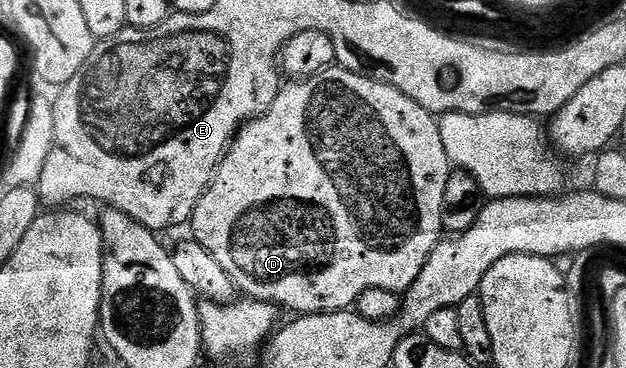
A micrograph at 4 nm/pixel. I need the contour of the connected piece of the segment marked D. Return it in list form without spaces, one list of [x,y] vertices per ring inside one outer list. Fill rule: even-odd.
[[[336,64],[328,66],[325,70],[320,70],[315,76],[298,78],[290,81],[288,84],[290,86],[283,87],[284,85],[282,85],[276,91],[278,94],[273,98],[273,107],[266,114],[265,111],[258,113],[253,121],[246,122],[238,130],[237,137],[230,143],[229,149],[225,151],[224,158],[221,159],[221,165],[217,173],[213,176],[213,182],[203,192],[203,196],[195,208],[191,219],[191,227],[193,226],[193,232],[191,232],[192,237],[219,262],[220,267],[227,272],[227,275],[234,282],[236,289],[242,295],[250,298],[258,298],[261,302],[272,302],[274,306],[280,308],[282,311],[294,310],[292,313],[297,316],[304,316],[306,314],[336,314],[339,310],[349,310],[350,308],[356,307],[359,296],[363,296],[363,292],[367,292],[367,288],[387,288],[387,292],[404,295],[405,291],[413,287],[415,280],[419,276],[419,272],[423,272],[423,264],[427,264],[431,252],[443,238],[443,227],[441,224],[441,217],[443,216],[443,192],[447,188],[447,180],[451,173],[451,167],[449,157],[447,156],[447,148],[443,148],[443,136],[439,136],[438,119],[427,108],[415,104],[415,100],[411,100],[411,96],[403,96],[403,92],[399,92],[399,88],[395,88],[386,82],[377,82],[373,78],[368,78],[365,74],[347,72],[342,66]]]

